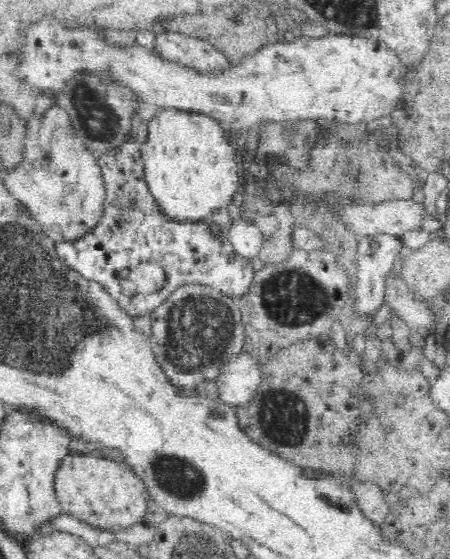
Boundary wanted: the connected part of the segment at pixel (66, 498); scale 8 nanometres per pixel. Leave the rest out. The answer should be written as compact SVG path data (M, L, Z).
M99 452L64 456L54 478L54 488L62 513L102 530L114 531L140 524L149 510L149 492L145 482L128 464L113 462Z

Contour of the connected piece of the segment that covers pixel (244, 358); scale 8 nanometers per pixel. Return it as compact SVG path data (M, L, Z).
M244 350L228 358L214 380L219 399L227 405L238 407L255 396L261 381L260 361Z

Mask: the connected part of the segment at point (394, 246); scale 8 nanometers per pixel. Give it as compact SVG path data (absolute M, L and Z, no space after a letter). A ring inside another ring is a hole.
M388 234L366 236L360 240L355 304L358 313L374 316L385 302L386 278L402 245L399 236Z

